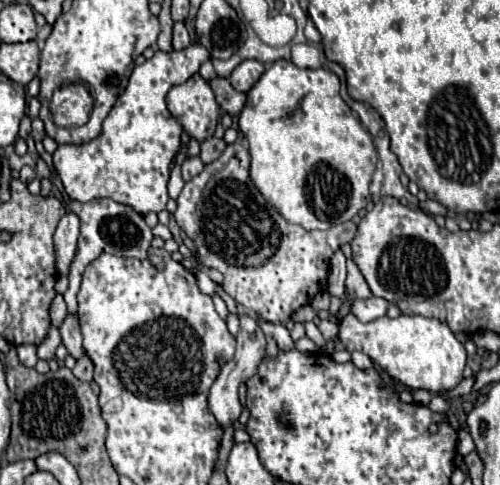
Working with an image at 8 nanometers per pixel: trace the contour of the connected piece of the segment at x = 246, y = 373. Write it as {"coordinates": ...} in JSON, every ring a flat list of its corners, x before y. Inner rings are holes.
{"coordinates":[[240,315,240,333,236,337,236,355,234,355,234,359,230,359,228,363,224,363,220,367,220,373,218,373,218,377,212,385,212,395,208,397,208,409,216,417,216,423,222,429,226,429,228,425,238,421,240,411,242,411,242,403,240,403,240,397,238,397,238,387,242,383,246,383,256,373,256,367,258,367,260,359,264,357,264,345,266,345,264,333,260,331,256,319,250,317,250,315]]}

